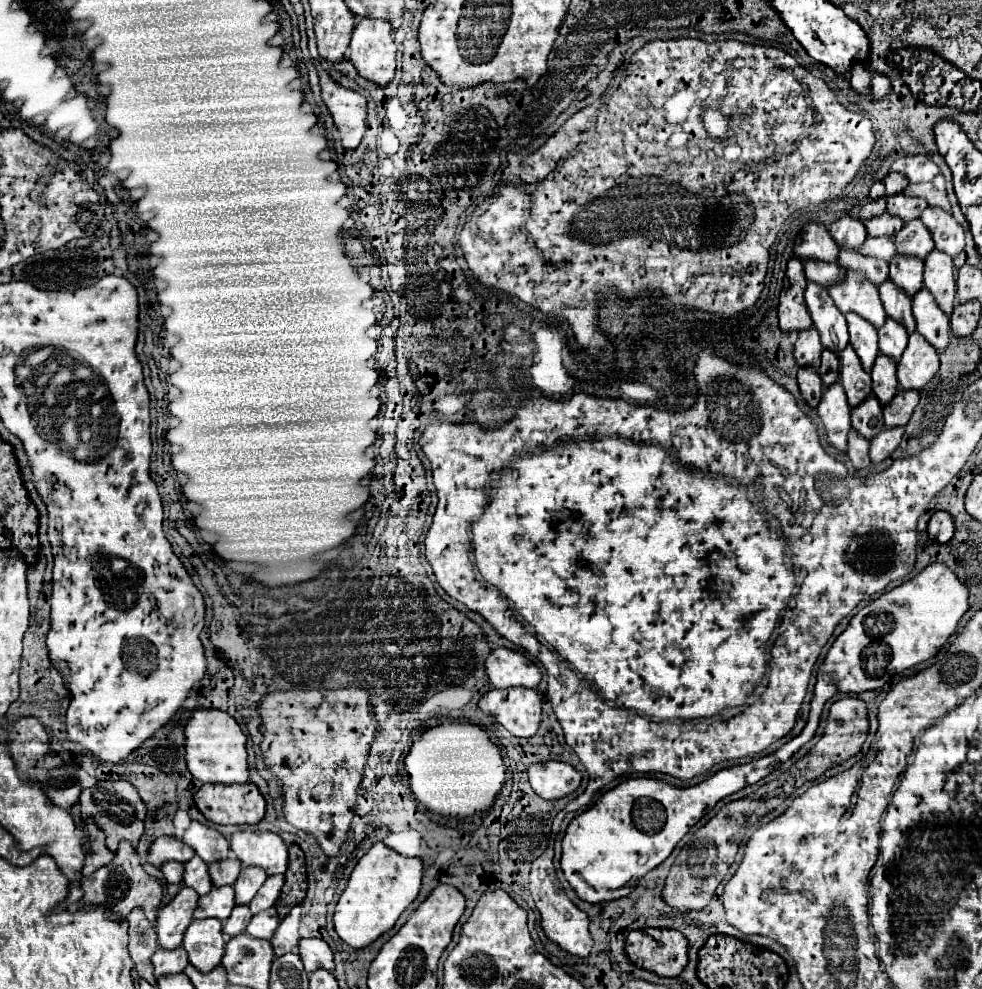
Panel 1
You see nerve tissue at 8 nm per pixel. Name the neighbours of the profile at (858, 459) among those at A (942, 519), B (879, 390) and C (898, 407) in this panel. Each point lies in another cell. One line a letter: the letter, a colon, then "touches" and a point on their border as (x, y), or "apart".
A: apart
B: apart
C: apart

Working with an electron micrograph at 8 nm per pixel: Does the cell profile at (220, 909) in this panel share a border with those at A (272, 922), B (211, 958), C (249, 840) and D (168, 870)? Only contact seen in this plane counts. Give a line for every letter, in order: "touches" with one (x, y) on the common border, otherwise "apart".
A: apart
B: touches (209, 917)
C: apart
D: apart

